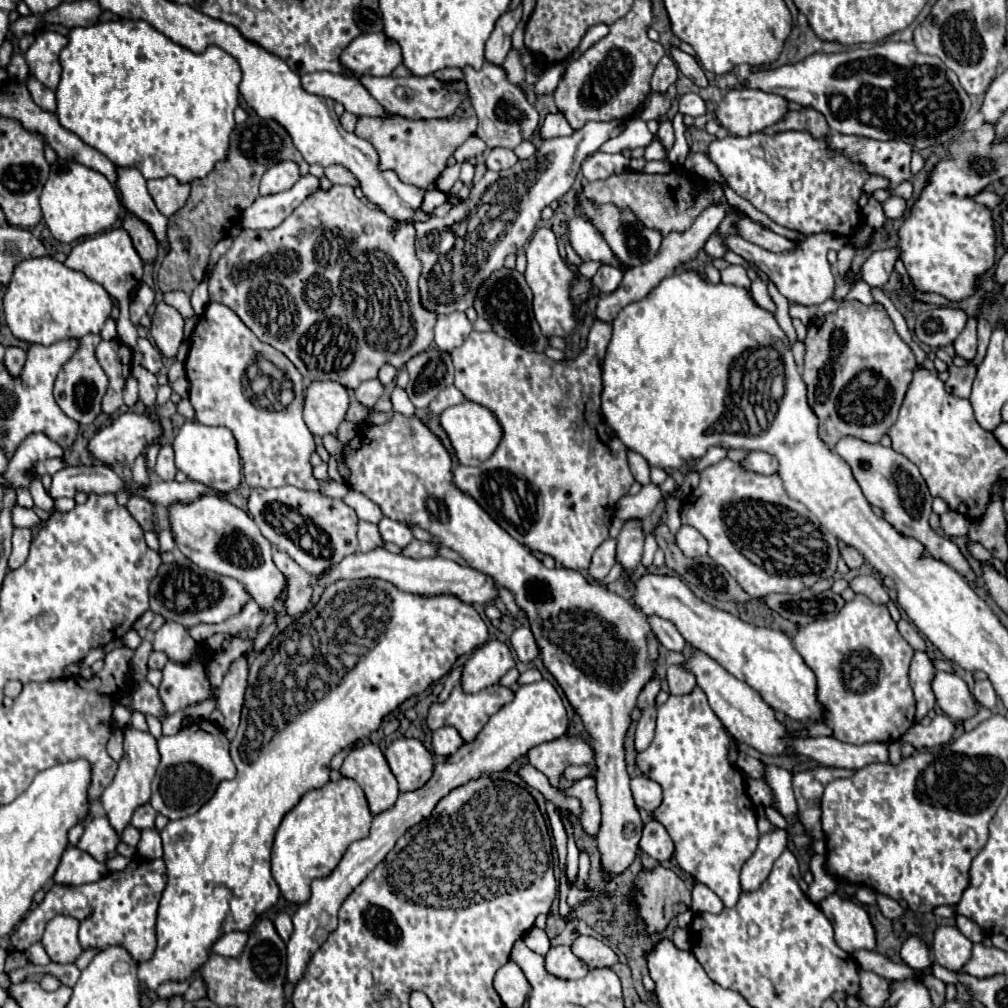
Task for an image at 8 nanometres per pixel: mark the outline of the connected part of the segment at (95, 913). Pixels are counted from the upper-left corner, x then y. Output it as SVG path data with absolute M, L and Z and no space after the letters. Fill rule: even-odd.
M132 860L122 872L110 872L102 880L98 880L94 884L84 884L80 888L84 888L84 896L88 898L88 908L74 910L72 916L80 922L79 942L82 949L104 950L104 946L122 944L122 946L128 946L128 952L132 954L132 958L136 958L136 962L146 962L152 956L152 950L156 948L156 932L154 932L156 910L158 910L162 892L166 888L164 860L140 860L140 862Z

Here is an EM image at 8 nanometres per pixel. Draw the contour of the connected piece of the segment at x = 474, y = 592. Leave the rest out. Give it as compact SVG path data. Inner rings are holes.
M372 550L368 554L352 554L348 558L344 558L344 562L340 562L340 566L336 566L336 570L328 570L328 574L324 574L324 578L318 580L318 584L326 586L334 580L340 578L382 578L390 584L394 584L398 590L402 592L410 592L416 596L440 596L440 594L450 594L460 598L466 604L478 602L484 604L492 598L496 598L496 588L494 588L494 580L474 568L466 568L460 566L448 558L408 558L408 556L400 556L400 554L392 554L388 550Z

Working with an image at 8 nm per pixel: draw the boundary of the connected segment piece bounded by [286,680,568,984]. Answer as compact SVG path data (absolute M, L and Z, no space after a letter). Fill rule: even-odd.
M548 680L532 682L526 686L520 686L518 692L514 694L514 700L506 706L502 706L488 722L486 726L478 732L478 736L472 742L462 744L454 754L442 758L434 766L434 776L414 792L404 792L398 796L396 804L372 820L370 836L356 840L350 844L346 850L344 858L340 864L332 870L330 876L314 880L312 882L312 896L306 904L298 906L296 914L292 916L294 922L294 932L288 940L288 958L286 958L286 982L298 984L304 978L304 972L308 968L308 962L312 954L326 942L328 934L336 928L338 922L338 908L346 900L346 896L366 878L368 872L372 872L384 858L386 854L394 848L396 840L412 826L416 826L420 820L428 818L432 814L434 806L454 788L480 778L482 774L496 774L506 770L520 754L526 754L532 746L552 742L560 736L564 736L568 730L568 714L566 708L556 692L556 688ZM538 694L544 696L544 700L538 704ZM322 914L328 914L328 922L322 924L320 918Z

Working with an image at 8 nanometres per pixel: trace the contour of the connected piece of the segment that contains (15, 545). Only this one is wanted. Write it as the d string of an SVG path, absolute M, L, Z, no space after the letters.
M14 528L14 534L12 534L12 556L10 556L10 562L8 562L10 568L22 566L26 562L28 552L30 552L30 544L32 544L30 528Z

